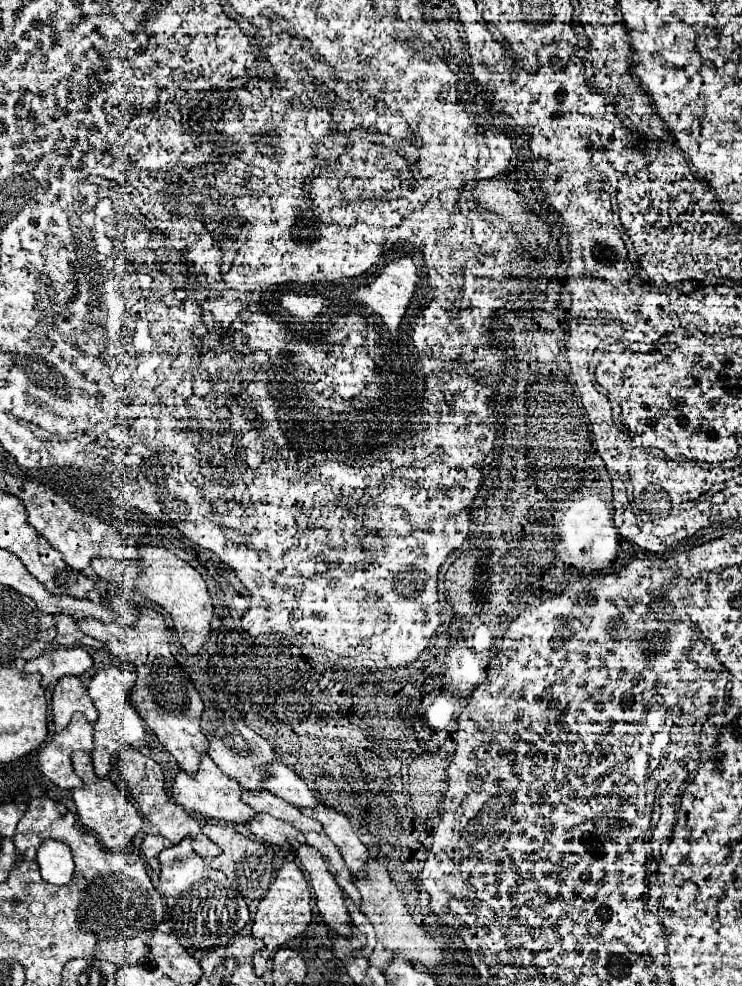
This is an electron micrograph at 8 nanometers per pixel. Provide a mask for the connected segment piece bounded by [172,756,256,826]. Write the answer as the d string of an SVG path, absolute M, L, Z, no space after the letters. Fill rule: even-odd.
M202 756L202 764L200 764L200 770L196 776L188 776L186 772L180 772L172 784L172 796L182 808L200 812L200 814L214 818L214 820L220 820L224 824L246 826L254 818L256 812L248 804L242 802L240 794L242 794L240 784L236 780L228 778L226 774L222 774L220 768L210 760L210 756Z

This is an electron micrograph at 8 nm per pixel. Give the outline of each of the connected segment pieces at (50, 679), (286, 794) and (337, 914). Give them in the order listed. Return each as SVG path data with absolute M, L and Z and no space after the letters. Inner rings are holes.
M56 648L28 660L24 672L38 672L42 676L42 686L46 688L64 676L84 674L92 664L92 656L84 648Z
M280 760L274 762L268 770L268 780L266 780L266 790L270 790L274 796L290 802L296 808L314 808L320 806L316 800L314 792L306 786L304 780L300 780L288 766L284 766Z
M294 842L294 848L296 848L298 858L304 864L304 870L308 872L308 878L316 892L316 906L320 910L324 924L330 930L336 930L340 936L350 938L352 920L348 916L344 892L336 884L336 878L332 878L332 874L328 872L322 854L308 844Z

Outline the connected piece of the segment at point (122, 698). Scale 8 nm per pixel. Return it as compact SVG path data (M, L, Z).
M110 666L104 668L102 672L94 674L88 686L88 694L94 700L94 706L98 710L98 720L94 722L94 744L96 750L92 752L92 760L94 760L94 772L96 776L104 778L108 776L108 772L112 770L112 758L126 752L126 750L152 750L154 746L126 746L126 742L138 742L146 736L146 722L144 718L140 718L140 714L136 714L134 706L130 704L130 692L136 682L136 674L132 674L130 670L118 668L118 666Z

